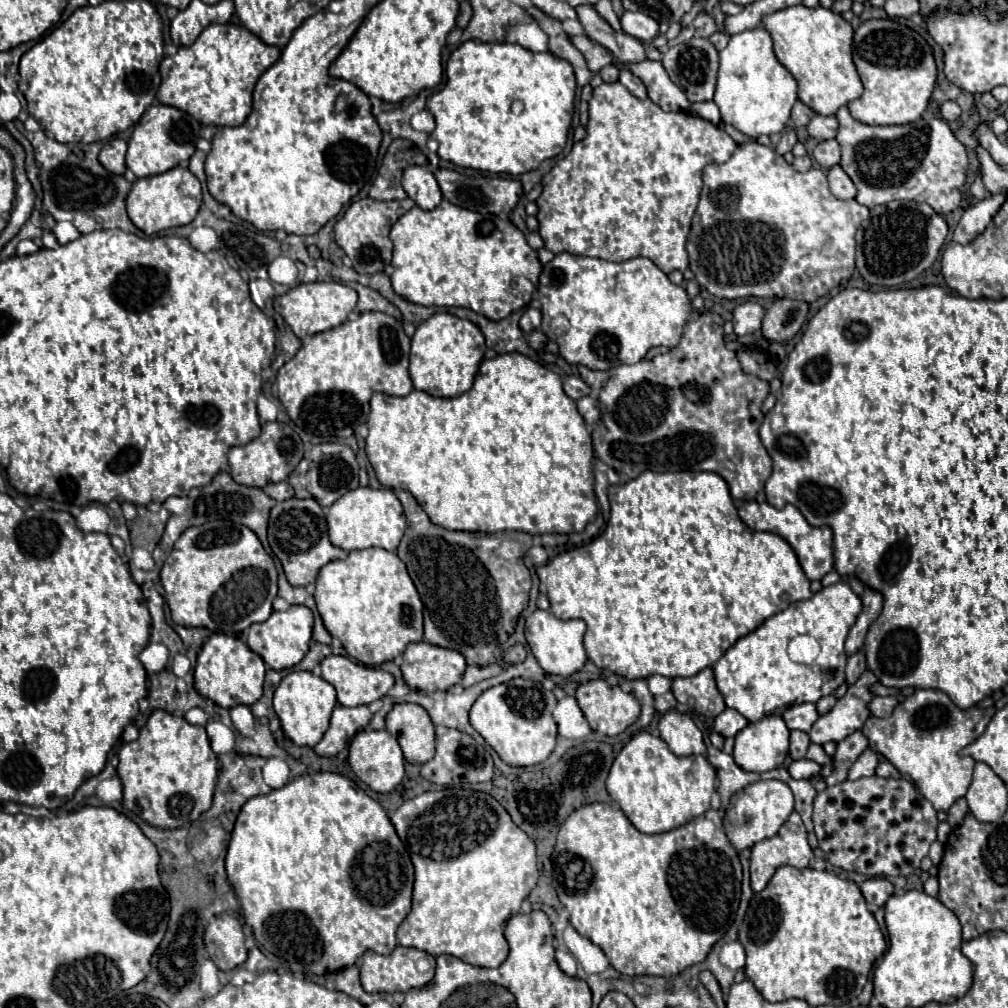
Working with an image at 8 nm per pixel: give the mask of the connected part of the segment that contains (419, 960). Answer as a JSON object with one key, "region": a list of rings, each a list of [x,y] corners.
{"region":[[[398,945],[390,955],[378,955],[374,951],[366,951],[362,957],[360,981],[364,991],[368,993],[394,993],[394,991],[406,993],[414,987],[424,987],[426,983],[430,983],[434,977],[434,969],[436,959],[430,953]]]}

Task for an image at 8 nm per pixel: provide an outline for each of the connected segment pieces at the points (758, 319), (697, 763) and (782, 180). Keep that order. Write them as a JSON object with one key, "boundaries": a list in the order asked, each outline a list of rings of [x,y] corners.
{"boundaries":[[[[744,301],[744,303],[736,305],[732,311],[734,333],[736,335],[754,333],[762,325],[762,315],[764,315],[764,307],[756,301]]],[[[640,731],[614,759],[606,789],[638,831],[664,833],[710,809],[710,799],[716,791],[716,769],[704,755],[678,757],[660,737]]],[[[748,141],[740,143],[726,163],[706,165],[702,179],[704,187],[686,249],[696,281],[710,295],[720,299],[790,297],[812,303],[844,279],[850,279],[854,271],[854,233],[868,217],[868,207],[856,199],[836,199],[830,193],[824,171],[798,173],[774,149]]]]}

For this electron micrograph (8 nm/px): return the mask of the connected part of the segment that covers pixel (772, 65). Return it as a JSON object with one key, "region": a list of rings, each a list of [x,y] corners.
{"region":[[[762,27],[730,37],[728,45],[720,51],[720,69],[714,93],[714,103],[718,105],[724,123],[752,139],[756,139],[756,135],[782,133],[796,99],[796,79],[776,59],[772,39]]]}

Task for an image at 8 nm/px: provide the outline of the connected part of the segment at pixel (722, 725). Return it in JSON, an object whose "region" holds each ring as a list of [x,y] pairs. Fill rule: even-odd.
{"region":[[[724,709],[716,719],[714,719],[714,731],[718,731],[722,737],[734,737],[740,729],[748,725],[746,717],[740,715],[736,709]]]}

